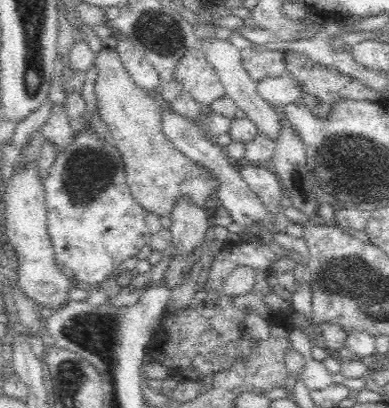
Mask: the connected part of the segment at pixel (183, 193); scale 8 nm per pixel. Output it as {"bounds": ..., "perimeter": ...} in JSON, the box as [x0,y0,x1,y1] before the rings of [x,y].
{"bounds":[93,49,217,219],"perimeter":[[[102,49],[95,53],[93,62],[97,68],[94,94],[100,118],[109,130],[109,140],[121,154],[125,165],[125,177],[133,199],[147,213],[154,212],[168,219],[179,199],[203,205],[215,193],[217,181],[206,169],[188,160],[163,133],[163,112],[166,104],[155,94],[139,88],[126,72],[120,56],[114,49]]]}

